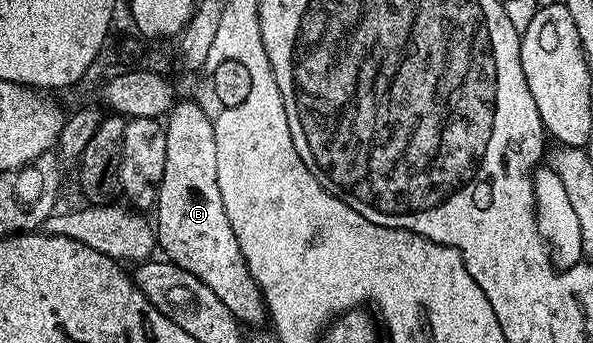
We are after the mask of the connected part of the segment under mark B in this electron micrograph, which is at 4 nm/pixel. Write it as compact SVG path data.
M182 101L172 105L170 113L165 117L165 171L161 175L159 195L153 206L153 226L158 248L161 253L163 249L162 256L166 260L184 268L201 283L205 283L238 322L247 327L262 326L268 320L267 305L263 302L263 293L247 270L237 235L233 235L233 227L229 223L229 215L225 215L225 203L216 183L215 130L212 118L207 118L201 106L191 101Z

